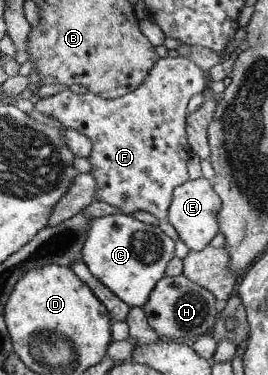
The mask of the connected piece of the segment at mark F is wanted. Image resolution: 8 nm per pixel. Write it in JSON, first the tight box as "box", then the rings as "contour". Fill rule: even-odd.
{"box":[34,54,205,220],"contour":[[[168,54],[157,59],[135,90],[119,98],[107,100],[90,92],[75,94],[69,89],[61,89],[54,95],[37,101],[34,109],[89,139],[91,148],[87,160],[90,164],[89,174],[95,182],[95,202],[105,202],[125,215],[144,211],[153,214],[157,220],[163,220],[167,217],[172,190],[188,179],[185,164],[193,155],[185,134],[187,102],[204,88],[205,76],[196,64],[183,56]]]}

